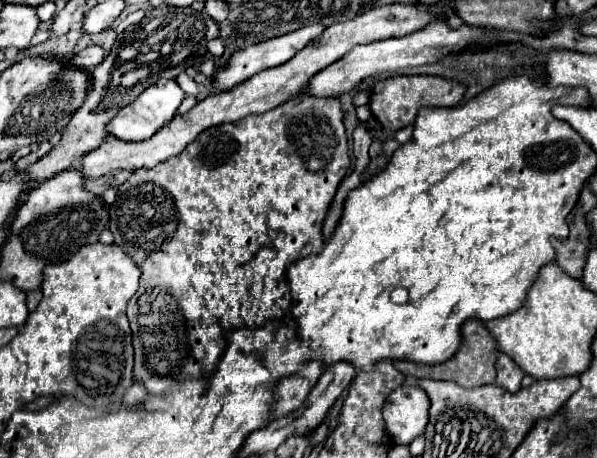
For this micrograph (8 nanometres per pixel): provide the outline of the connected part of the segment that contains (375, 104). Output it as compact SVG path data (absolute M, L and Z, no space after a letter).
M398 75L386 81L376 81L370 91L368 105L372 109L372 115L382 123L382 129L388 135L394 135L402 127L414 123L422 107L454 107L462 101L462 95L464 87L454 81L428 75Z

